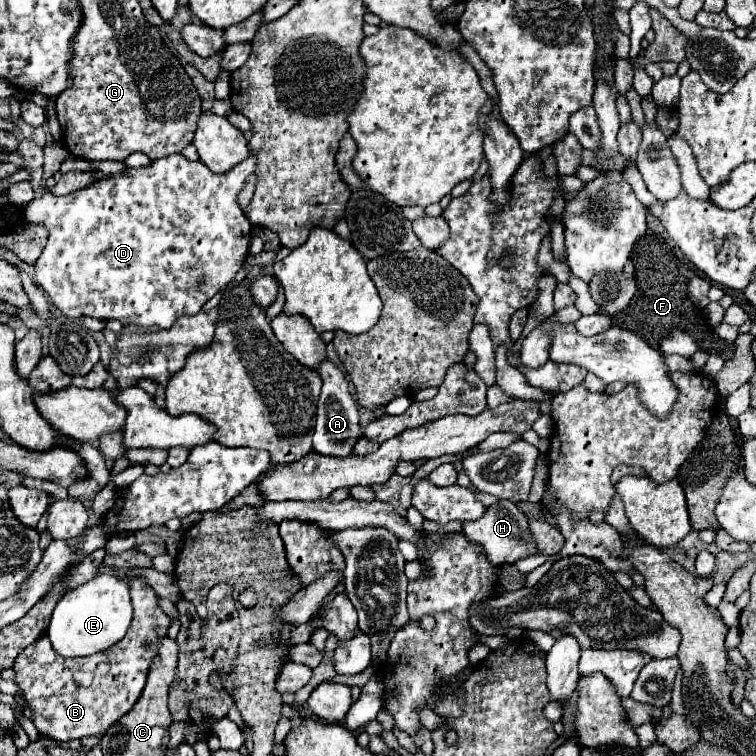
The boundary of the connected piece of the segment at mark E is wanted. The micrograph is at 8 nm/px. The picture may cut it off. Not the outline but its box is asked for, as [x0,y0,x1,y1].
[47,574,131,658]

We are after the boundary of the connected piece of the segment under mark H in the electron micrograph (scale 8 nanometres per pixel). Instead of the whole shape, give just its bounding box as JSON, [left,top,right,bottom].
[461,500,537,566]

